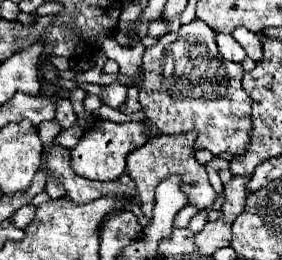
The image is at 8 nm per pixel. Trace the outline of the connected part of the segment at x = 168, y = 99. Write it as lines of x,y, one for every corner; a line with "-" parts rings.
193,20
179,28
175,34
167,34
159,38
159,42
145,50
143,54
143,68
145,68
145,82
139,90
139,104
147,118
163,132
189,132
195,130
197,144
195,148
205,148
213,152
213,156
219,156
221,152
229,154
245,154
249,146
249,132
253,128
251,124
251,100
247,92
241,88
243,78
243,66
223,60
219,56
219,50
215,46
215,32
201,20

